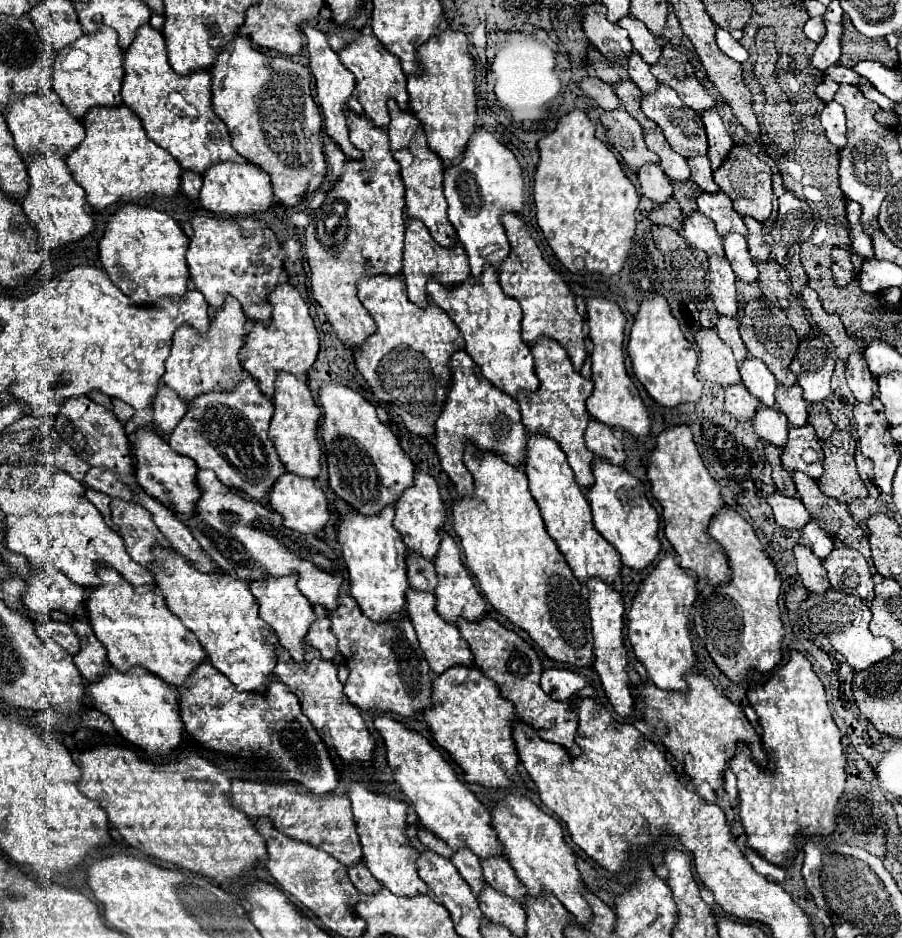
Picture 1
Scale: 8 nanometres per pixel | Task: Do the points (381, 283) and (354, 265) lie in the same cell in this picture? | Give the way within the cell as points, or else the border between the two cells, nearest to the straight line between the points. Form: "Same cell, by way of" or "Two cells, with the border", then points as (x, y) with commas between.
Two cells, with the border (371, 322), (369, 312), (365, 311), (364, 306), (362, 306), (362, 303), (358, 298), (357, 281), (363, 275), (374, 275), (379, 273), (402, 273)

